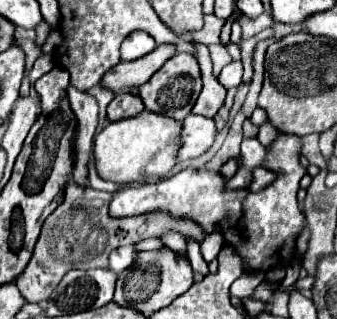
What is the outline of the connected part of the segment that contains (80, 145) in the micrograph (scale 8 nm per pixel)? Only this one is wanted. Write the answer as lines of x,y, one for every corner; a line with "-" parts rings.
69,87
69,105
75,113
75,119
79,121
79,129
75,129
75,153
73,153
73,171
71,179
79,187
89,187
87,183
87,163
91,157
91,145
93,145
93,135
97,127
97,101
83,93
77,91
75,87

